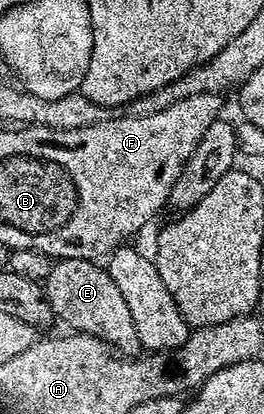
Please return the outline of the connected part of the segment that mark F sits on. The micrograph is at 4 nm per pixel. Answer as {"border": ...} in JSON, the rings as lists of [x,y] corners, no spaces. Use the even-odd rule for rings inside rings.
{"border":[[[218,94],[189,96],[185,100],[177,100],[173,104],[169,104],[169,108],[158,110],[152,114],[137,114],[126,116],[127,118],[111,116],[105,122],[94,122],[89,128],[73,128],[72,130],[54,130],[49,128],[49,142],[65,142],[65,148],[67,148],[65,150],[65,158],[81,158],[81,172],[77,172],[77,174],[81,174],[81,178],[83,178],[83,204],[95,204],[95,216],[83,216],[83,244],[79,244],[79,255],[75,257],[77,260],[106,259],[118,246],[124,245],[128,240],[131,240],[131,237],[146,222],[151,222],[158,216],[159,209],[164,209],[167,206],[167,197],[173,188],[173,184],[177,184],[177,176],[181,176],[189,156],[193,156],[193,148],[197,148],[201,136],[205,136],[205,128],[209,128],[209,124],[213,124],[220,117],[219,109],[223,106],[223,100]]]}

